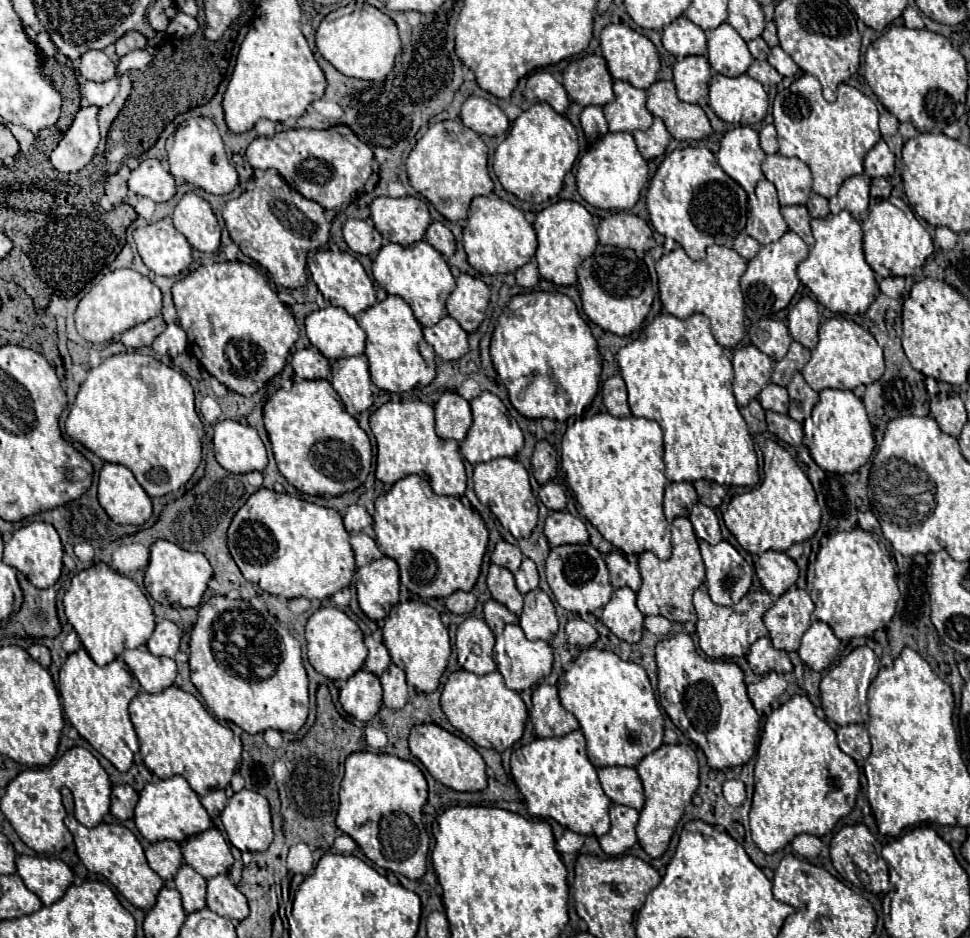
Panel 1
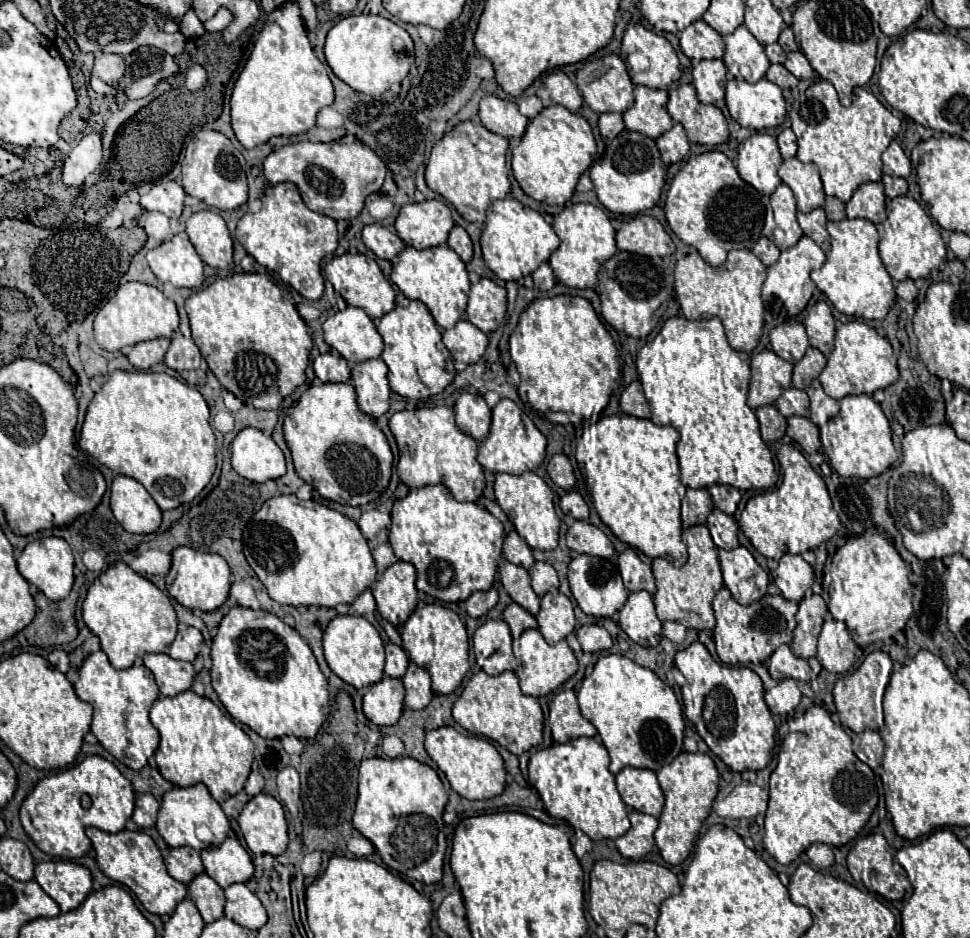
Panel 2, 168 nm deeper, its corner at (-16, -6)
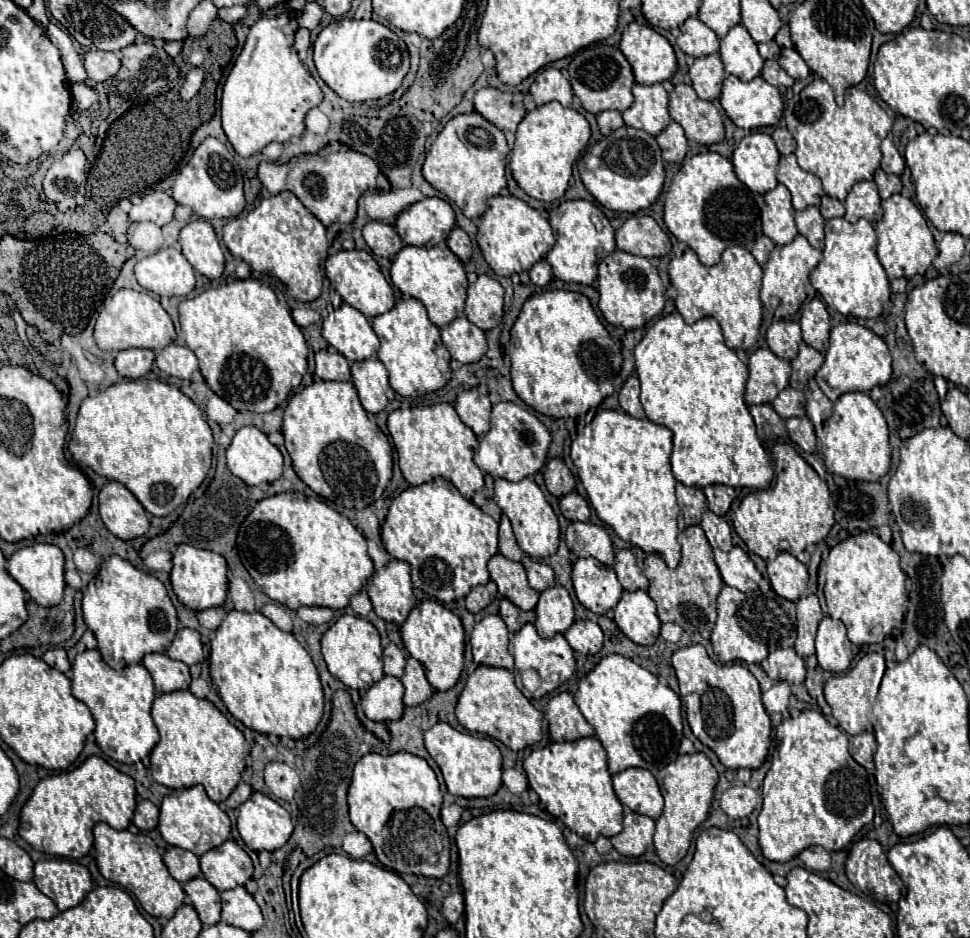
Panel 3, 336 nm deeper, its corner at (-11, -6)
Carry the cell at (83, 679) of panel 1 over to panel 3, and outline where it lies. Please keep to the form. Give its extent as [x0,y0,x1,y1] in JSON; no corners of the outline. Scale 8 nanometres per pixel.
[71,650,159,764]

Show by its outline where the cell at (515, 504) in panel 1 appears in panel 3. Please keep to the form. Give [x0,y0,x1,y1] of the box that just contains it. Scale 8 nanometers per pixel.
[495,478,561,558]

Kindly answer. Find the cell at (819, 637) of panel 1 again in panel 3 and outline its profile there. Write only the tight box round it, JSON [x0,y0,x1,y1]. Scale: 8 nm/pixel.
[817,616,853,672]

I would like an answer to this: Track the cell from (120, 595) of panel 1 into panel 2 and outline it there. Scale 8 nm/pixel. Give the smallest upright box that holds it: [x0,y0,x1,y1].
[82,562,178,670]

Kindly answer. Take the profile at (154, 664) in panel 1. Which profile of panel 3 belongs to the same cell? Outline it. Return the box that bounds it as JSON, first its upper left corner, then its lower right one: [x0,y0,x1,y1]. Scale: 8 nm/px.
[143,654,191,694]

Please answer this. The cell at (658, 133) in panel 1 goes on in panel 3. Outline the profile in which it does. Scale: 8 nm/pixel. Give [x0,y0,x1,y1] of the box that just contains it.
[657,122,687,164]

